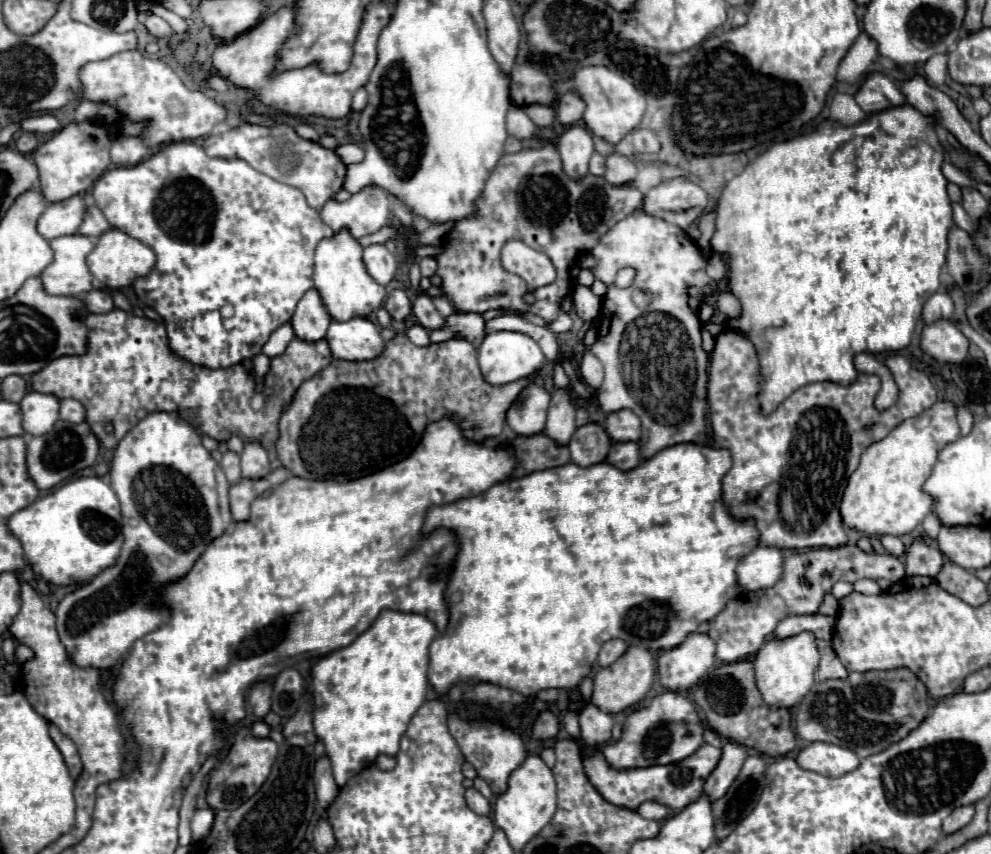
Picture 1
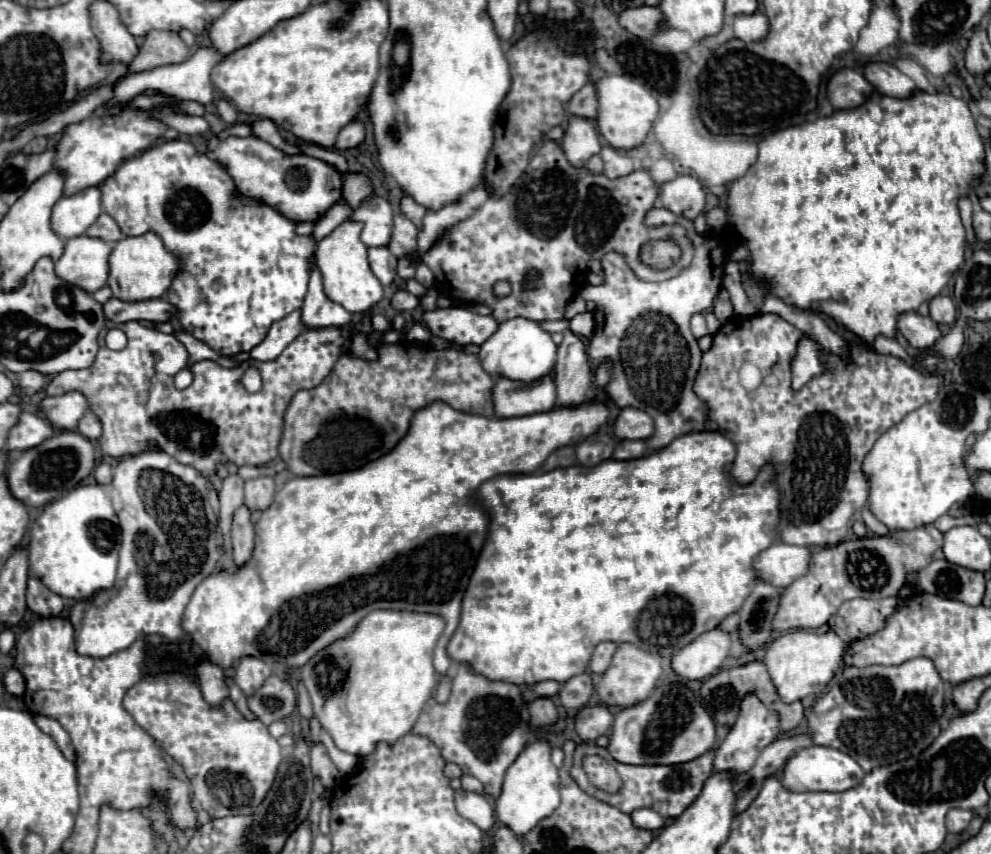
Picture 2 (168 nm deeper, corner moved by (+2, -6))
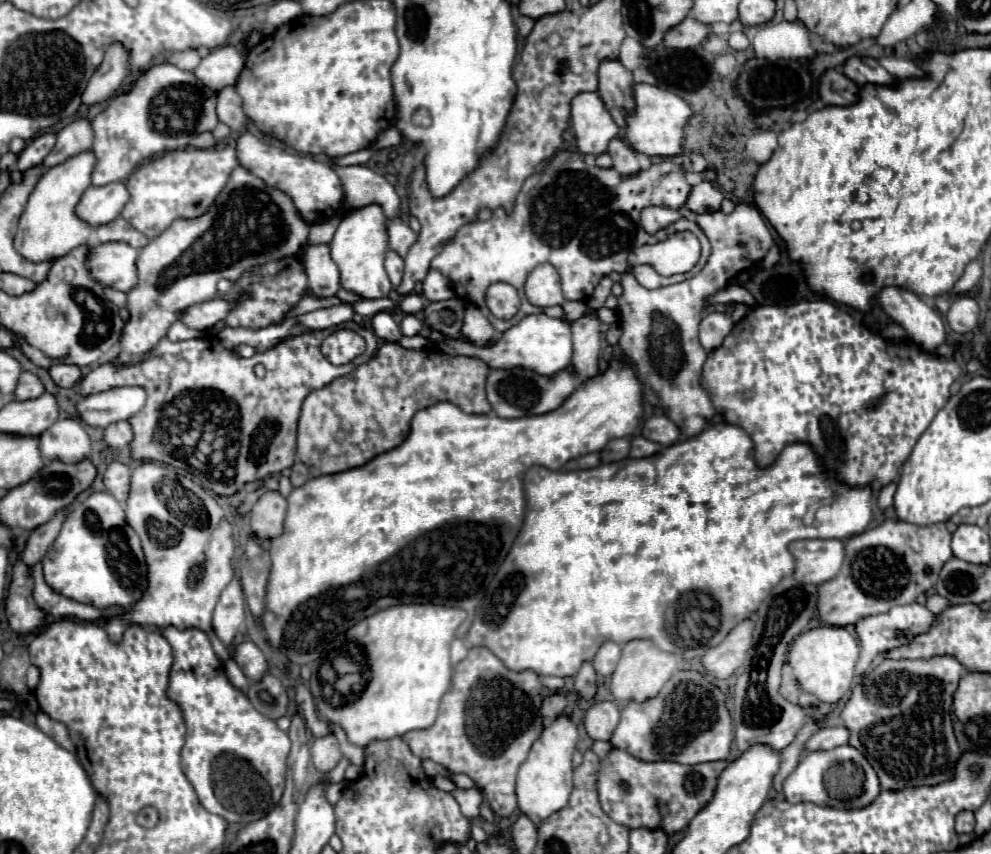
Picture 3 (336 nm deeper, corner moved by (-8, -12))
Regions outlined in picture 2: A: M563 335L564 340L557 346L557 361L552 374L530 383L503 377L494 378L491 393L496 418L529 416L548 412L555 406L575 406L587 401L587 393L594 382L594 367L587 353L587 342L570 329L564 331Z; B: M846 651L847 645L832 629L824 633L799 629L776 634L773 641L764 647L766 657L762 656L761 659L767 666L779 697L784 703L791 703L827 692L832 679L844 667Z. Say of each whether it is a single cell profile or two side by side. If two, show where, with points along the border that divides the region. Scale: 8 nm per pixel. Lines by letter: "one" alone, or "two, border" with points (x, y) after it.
A: two, border (552, 374), (556, 387), (555, 405)
B: one

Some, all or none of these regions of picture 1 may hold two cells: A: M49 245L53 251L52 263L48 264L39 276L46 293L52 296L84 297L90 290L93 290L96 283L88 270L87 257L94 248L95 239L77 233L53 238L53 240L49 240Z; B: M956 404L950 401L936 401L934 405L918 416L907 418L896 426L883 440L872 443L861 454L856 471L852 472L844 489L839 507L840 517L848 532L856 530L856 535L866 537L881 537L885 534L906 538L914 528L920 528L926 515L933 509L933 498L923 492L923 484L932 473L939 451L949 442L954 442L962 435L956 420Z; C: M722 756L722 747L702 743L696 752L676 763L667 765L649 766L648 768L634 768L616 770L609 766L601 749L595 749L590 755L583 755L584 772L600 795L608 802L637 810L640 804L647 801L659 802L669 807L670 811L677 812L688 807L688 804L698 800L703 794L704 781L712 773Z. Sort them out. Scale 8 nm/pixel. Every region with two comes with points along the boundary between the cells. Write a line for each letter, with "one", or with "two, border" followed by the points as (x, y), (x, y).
A: one
B: one
C: one

